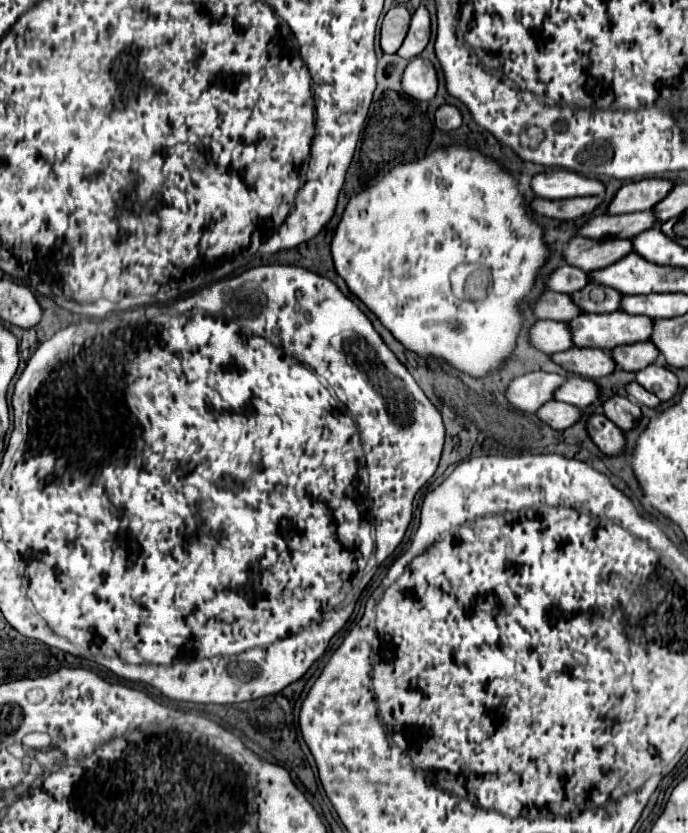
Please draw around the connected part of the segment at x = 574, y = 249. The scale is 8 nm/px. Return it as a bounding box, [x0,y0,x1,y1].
[562,236,632,272]

